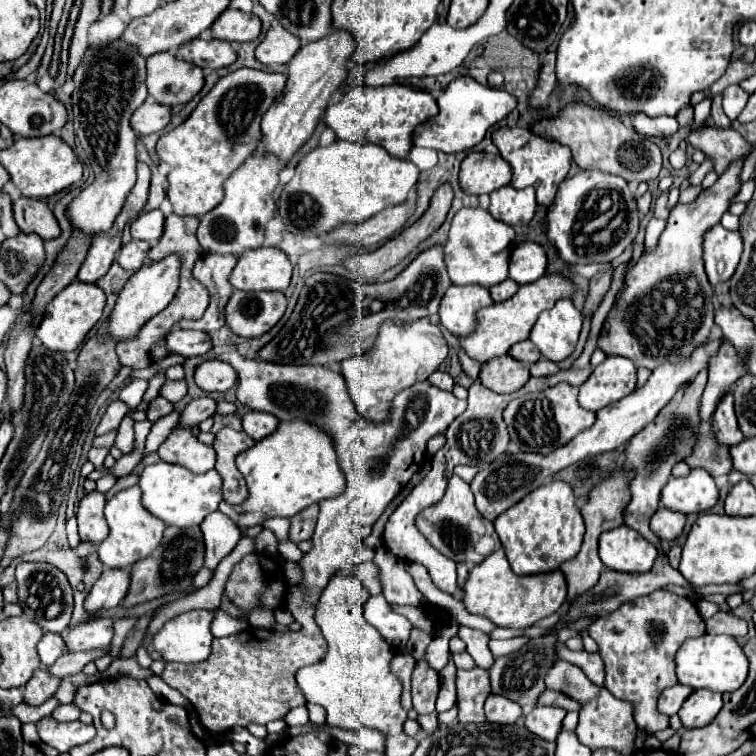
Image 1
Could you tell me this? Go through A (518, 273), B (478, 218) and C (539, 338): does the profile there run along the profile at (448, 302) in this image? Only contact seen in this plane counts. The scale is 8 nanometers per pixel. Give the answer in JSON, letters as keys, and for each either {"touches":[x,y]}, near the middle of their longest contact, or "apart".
{"A":"apart","B":{"touches":[471,283]},"C":"apart"}

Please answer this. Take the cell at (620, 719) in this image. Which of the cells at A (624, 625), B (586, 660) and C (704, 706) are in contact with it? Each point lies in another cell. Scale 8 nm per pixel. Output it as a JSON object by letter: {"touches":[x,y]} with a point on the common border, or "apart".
{"A":{"touches":[623,700]},"B":{"touches":[583,672]},"C":"apart"}

